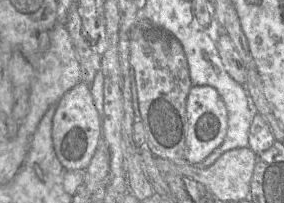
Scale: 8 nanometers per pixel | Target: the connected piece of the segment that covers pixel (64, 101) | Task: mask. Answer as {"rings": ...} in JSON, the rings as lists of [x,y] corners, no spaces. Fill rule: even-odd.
{"rings":[[[80,81],[59,100],[53,117],[52,139],[55,153],[65,170],[86,171],[102,139],[102,117],[98,113],[90,85]]]}

